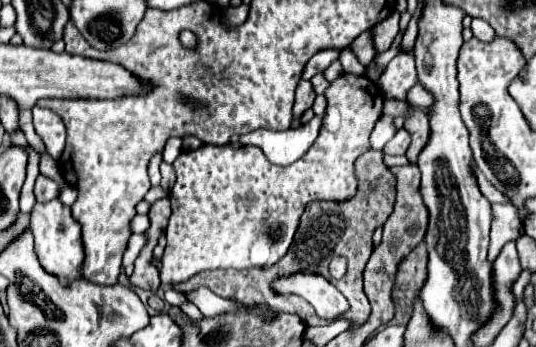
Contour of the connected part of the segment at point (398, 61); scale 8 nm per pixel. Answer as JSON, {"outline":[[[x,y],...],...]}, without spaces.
{"outline":[[[402,50],[394,60],[390,60],[384,74],[380,76],[378,86],[386,98],[398,98],[408,104],[406,94],[416,82],[418,82],[418,76],[414,66],[414,54],[412,50],[410,52]]]}

